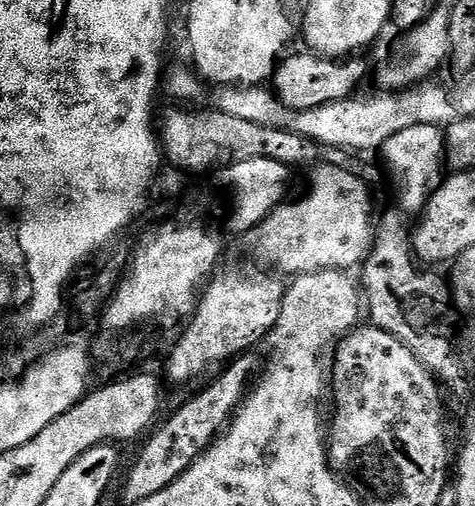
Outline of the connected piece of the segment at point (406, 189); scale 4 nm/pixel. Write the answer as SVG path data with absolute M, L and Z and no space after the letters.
M415 125L414 127L406 127L406 131L398 131L398 135L394 135L390 139L386 139L382 150L382 156L384 156L384 165L388 168L388 173L392 176L392 185L396 188L399 204L404 206L405 212L409 215L423 214L425 207L428 205L428 200L432 198L432 190L436 188L438 182L441 180L442 172L440 173L440 165L442 169L442 162L444 161L444 135L445 130L438 125Z

